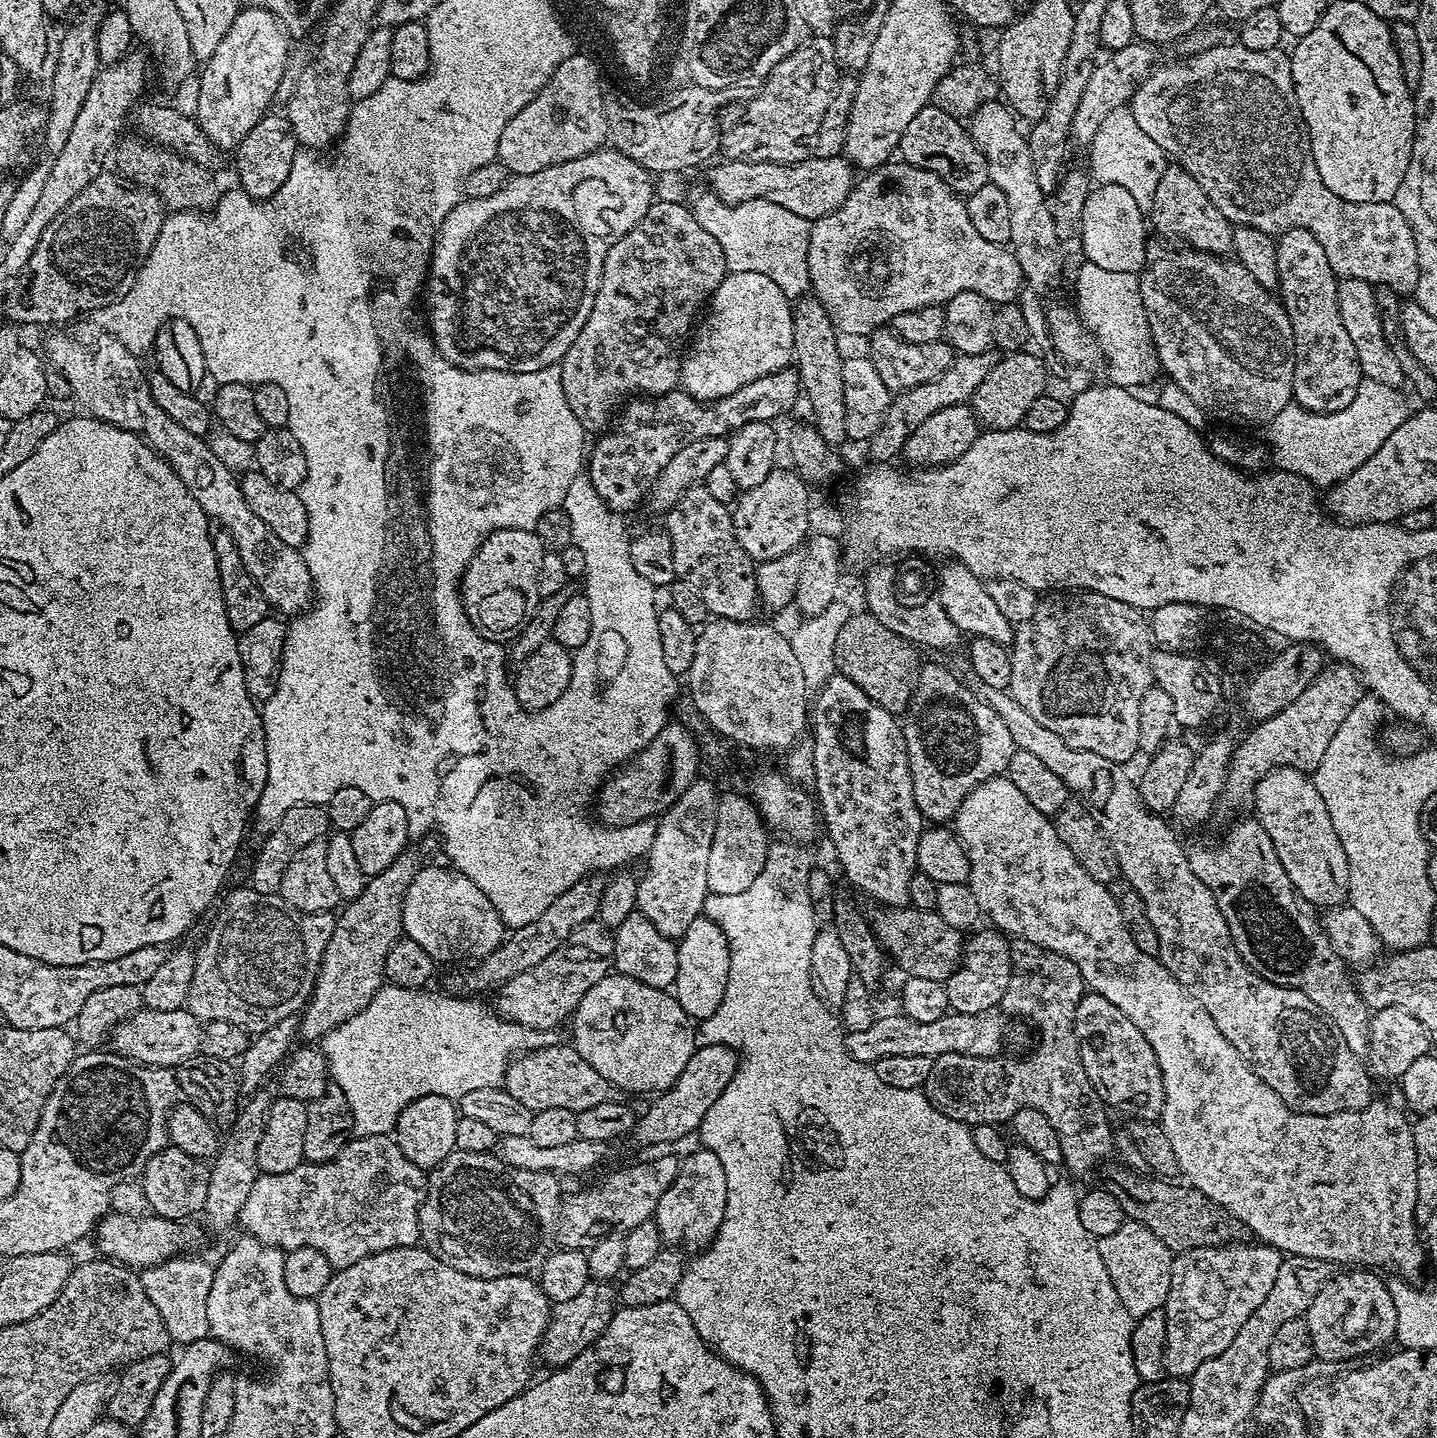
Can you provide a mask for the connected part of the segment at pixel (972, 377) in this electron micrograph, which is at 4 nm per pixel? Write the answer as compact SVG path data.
M986 351L981 356L957 355L949 368L936 380L926 382L922 386L908 388L905 392L899 393L888 405L888 413L879 430L867 441L866 448L876 462L892 462L895 456L899 457L904 451L904 444L930 418L930 414L938 414L938 410L946 410L946 406L955 404L968 404L971 401L974 390L982 386L984 379L990 374L994 363L994 356L991 351Z

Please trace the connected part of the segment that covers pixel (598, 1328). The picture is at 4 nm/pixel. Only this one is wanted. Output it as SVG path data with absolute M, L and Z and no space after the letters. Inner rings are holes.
M592 1280L574 1298L566 1302L552 1304L548 1313L548 1325L544 1331L544 1337L540 1339L538 1356L545 1360L549 1369L566 1368L568 1363L582 1350L586 1350L608 1328L608 1323L614 1311L614 1305L618 1300L618 1292L611 1283L602 1280Z

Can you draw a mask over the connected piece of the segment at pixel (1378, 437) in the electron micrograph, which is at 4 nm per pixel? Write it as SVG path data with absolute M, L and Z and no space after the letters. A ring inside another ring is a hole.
M1361 379L1358 394L1354 394L1354 402L1346 406L1346 410L1337 412L1311 412L1298 403L1288 405L1286 411L1275 421L1276 440L1280 443L1280 464L1284 470L1294 470L1296 475L1303 476L1309 484L1320 490L1327 490L1346 478L1402 422L1410 415L1410 407L1400 397L1395 388L1387 388L1382 382Z

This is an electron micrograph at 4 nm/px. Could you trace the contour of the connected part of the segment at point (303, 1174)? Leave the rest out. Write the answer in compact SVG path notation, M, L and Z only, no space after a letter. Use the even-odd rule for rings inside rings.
M391 1135L356 1136L349 1139L348 1145L330 1162L309 1164L307 1162L286 1170L286 1174L261 1174L254 1186L250 1186L250 1195L242 1206L239 1227L247 1235L258 1238L263 1244L269 1244L293 1252L304 1246L322 1250L332 1263L333 1269L354 1266L370 1254L378 1254L391 1248L410 1248L421 1243L420 1208L428 1192L425 1169L414 1166L406 1154L396 1145Z

